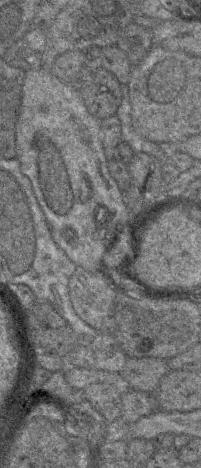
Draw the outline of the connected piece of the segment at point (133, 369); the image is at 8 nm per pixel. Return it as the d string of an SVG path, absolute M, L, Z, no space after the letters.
M155 357L128 358L123 369L120 371L121 376L129 383L131 390L142 391L154 394L160 380L169 372L166 360Z

